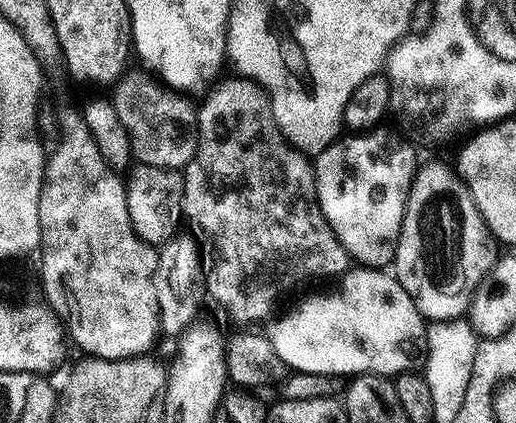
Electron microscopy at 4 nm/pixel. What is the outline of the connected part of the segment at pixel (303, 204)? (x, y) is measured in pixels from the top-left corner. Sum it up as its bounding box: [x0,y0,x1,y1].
[190,77,352,322]

